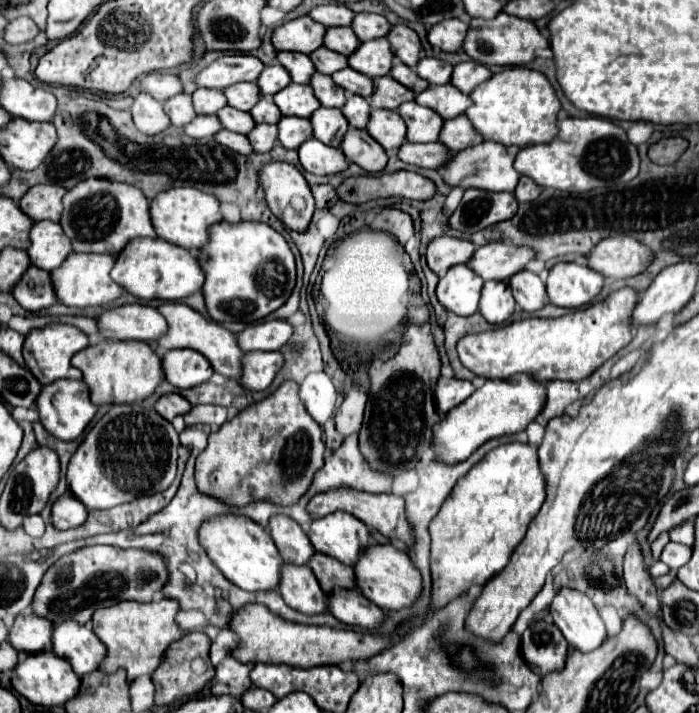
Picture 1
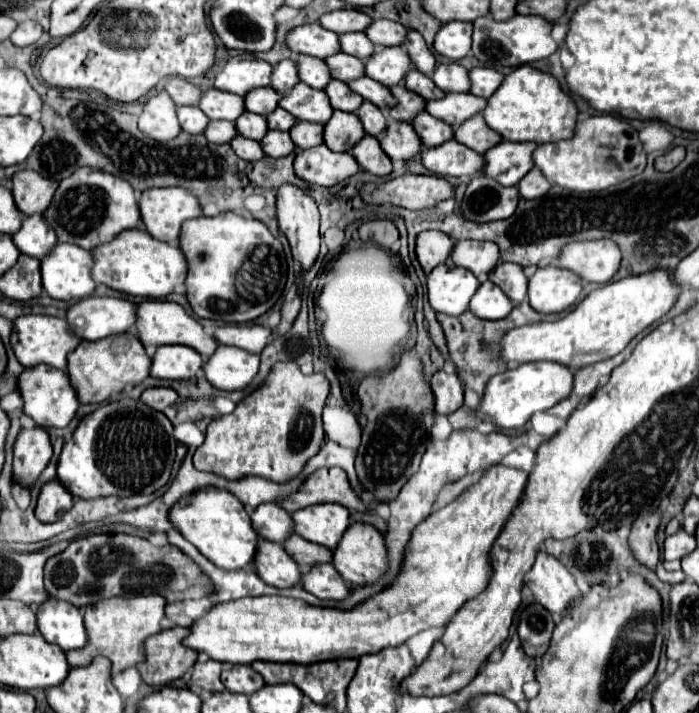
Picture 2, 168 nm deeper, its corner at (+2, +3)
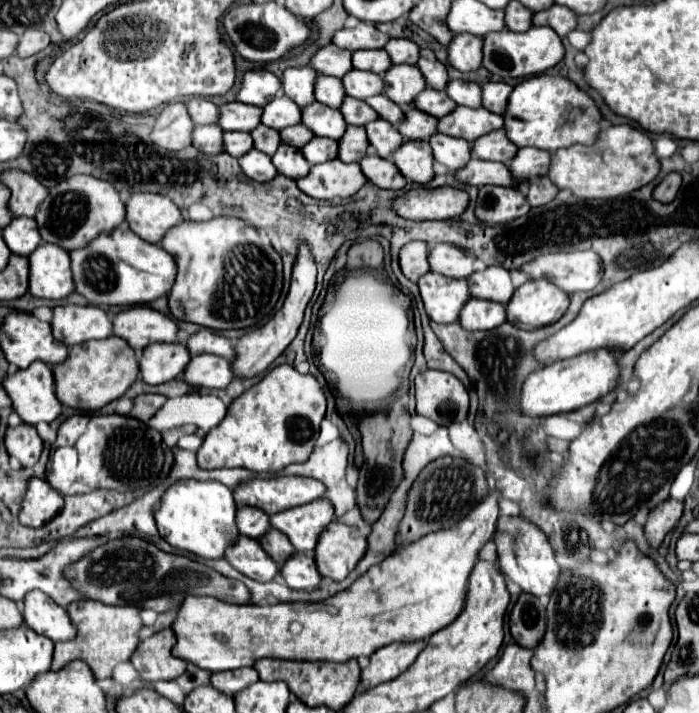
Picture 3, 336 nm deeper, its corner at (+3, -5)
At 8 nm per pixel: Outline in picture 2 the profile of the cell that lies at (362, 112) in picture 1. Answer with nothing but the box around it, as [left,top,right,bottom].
[355,101,387,137]

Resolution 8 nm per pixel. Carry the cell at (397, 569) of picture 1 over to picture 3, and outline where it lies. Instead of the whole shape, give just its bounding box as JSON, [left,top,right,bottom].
[314,521,366,581]

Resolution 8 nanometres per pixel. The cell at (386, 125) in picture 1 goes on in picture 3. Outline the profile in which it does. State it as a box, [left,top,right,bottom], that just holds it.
[392,141,434,185]

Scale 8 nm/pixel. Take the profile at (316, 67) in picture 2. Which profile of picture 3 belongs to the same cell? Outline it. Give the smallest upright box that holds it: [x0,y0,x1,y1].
[316,75,346,107]

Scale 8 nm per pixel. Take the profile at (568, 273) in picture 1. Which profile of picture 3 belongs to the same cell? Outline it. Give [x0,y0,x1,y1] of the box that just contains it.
[506,279,568,331]

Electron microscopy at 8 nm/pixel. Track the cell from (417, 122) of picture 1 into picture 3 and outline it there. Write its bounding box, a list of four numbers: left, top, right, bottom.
[430,133,472,173]

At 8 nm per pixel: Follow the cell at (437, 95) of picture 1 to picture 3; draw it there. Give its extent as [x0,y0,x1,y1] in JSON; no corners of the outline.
[438,107,502,143]

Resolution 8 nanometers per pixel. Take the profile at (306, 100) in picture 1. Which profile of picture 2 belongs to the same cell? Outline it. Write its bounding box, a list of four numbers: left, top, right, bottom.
[279,83,333,123]

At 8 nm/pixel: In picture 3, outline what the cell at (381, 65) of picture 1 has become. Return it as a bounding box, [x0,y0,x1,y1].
[384,65,426,105]

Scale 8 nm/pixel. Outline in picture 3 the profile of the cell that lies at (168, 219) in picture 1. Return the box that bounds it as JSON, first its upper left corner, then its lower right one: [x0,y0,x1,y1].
[126,193,180,243]

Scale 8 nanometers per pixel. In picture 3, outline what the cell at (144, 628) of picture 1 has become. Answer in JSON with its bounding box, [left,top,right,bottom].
[52,599,142,679]

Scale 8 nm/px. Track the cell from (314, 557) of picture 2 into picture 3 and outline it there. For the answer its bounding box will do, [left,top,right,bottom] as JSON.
[258,529,294,563]

